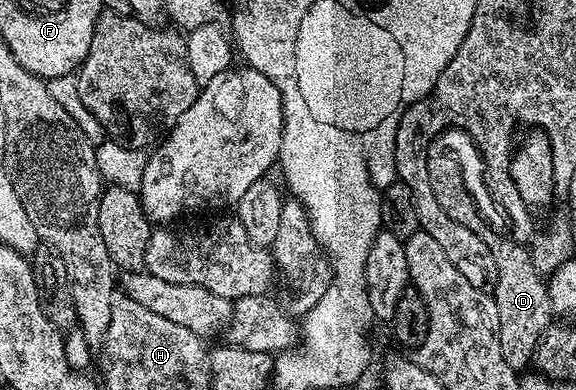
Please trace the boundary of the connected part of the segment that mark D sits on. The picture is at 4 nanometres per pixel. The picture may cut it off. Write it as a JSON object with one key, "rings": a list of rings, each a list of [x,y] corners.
{"rings":[[[439,146],[429,148],[426,174],[430,177],[430,190],[434,190],[434,198],[438,198],[438,206],[442,206],[442,210],[446,210],[446,214],[450,214],[454,222],[462,222],[466,230],[474,230],[474,234],[478,234],[478,238],[482,238],[482,242],[490,246],[496,267],[494,299],[498,306],[502,358],[506,358],[506,366],[517,370],[527,369],[533,363],[541,336],[548,331],[554,320],[545,277],[534,270],[532,253],[525,245],[523,248],[518,241],[503,236],[498,229],[488,225],[487,218],[480,213],[480,208],[464,181],[464,168],[454,153],[443,152]]]}

